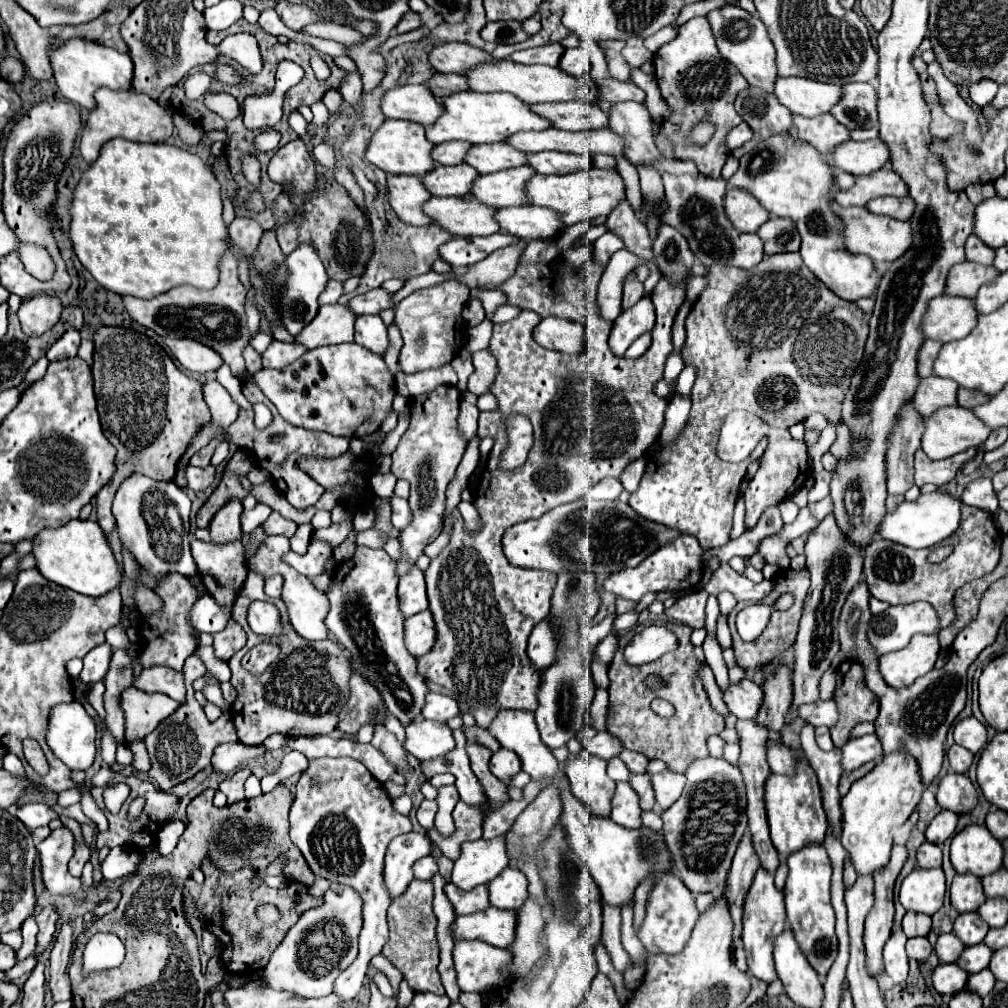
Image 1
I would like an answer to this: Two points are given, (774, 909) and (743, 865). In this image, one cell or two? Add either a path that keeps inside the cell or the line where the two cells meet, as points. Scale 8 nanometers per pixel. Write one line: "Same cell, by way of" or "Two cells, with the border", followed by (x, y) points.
Two cells, with the border (740, 938), (742, 936), (745, 896), (751, 887), (752, 877), (755, 877), (756, 869), (760, 867)

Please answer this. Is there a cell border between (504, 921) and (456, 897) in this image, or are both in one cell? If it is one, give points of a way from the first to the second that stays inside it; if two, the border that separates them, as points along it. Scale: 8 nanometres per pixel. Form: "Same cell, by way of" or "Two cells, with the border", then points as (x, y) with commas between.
Two cells, with the border (456, 915), (474, 914), (475, 912), (486, 910), (487, 908), (489, 908), (490, 905)

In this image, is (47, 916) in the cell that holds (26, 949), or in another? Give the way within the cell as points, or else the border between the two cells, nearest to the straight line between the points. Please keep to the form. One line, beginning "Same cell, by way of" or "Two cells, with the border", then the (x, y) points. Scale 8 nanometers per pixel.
Two cells, with the border (32, 955), (36, 946), (36, 933), (38, 933), (36, 917), (37, 914), (40, 912), (41, 908)

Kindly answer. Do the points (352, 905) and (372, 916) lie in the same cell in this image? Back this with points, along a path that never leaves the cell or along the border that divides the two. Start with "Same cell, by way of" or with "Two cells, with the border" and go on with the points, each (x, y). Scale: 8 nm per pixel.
Two cells, with the border (330, 883), (349, 885), (361, 893), (364, 902), (362, 911), (363, 927), (359, 934), (357, 957), (344, 972), (337, 976), (334, 986)

